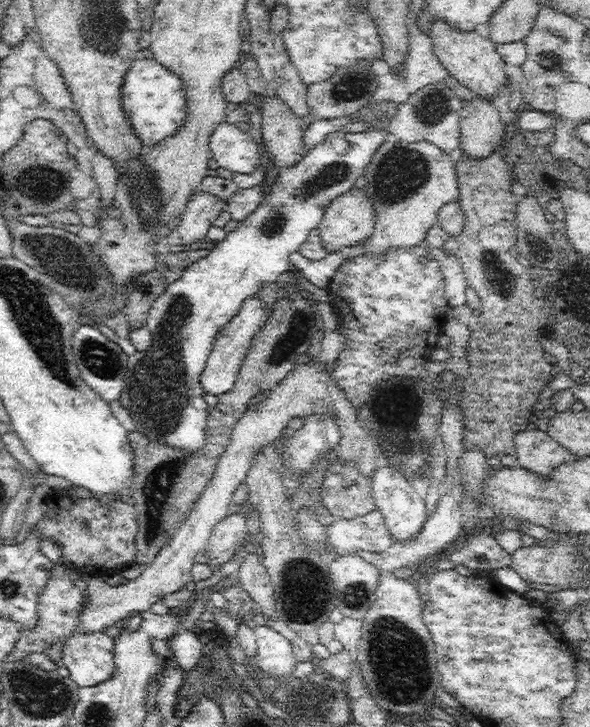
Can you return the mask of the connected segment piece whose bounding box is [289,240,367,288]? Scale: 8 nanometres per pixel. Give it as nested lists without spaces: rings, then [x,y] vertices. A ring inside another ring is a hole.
[[[366,241],[352,244],[352,246],[344,246],[338,252],[327,254],[321,260],[310,260],[298,252],[293,252],[289,256],[289,262],[293,268],[300,270],[310,282],[318,287],[325,288],[328,282],[332,280],[332,274],[342,266],[344,260],[361,254]]]

